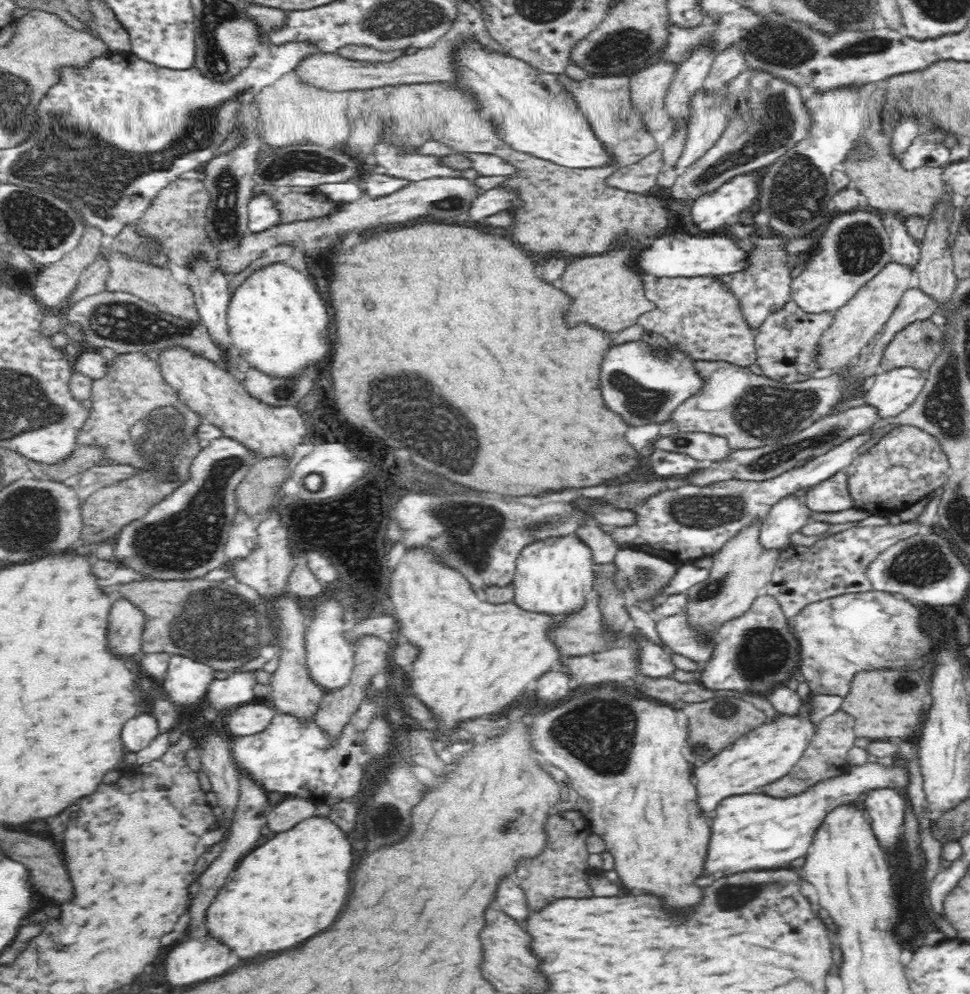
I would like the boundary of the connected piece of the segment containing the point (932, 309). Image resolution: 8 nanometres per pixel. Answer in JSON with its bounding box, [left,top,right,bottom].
[671,288,942,450]

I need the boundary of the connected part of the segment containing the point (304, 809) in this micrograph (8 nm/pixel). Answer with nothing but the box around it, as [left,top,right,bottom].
[267,798,320,832]

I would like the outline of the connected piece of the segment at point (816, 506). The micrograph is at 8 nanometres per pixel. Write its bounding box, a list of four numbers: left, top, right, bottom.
[803,471,854,512]

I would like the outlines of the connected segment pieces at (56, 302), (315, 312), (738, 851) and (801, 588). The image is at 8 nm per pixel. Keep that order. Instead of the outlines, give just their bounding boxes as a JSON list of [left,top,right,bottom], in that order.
[[33,227,103,314],[227,264,330,379],[704,758,911,876],[764,520,923,619]]

